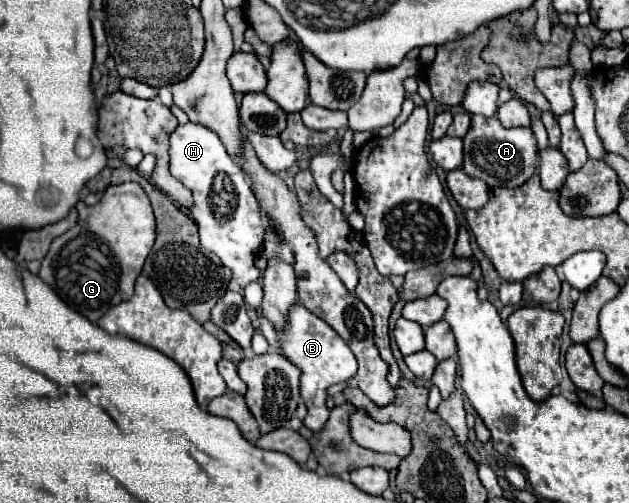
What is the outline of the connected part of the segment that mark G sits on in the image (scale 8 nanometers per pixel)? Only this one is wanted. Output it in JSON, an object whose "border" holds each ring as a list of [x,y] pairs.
{"border":[[[138,183],[110,185],[94,207],[84,203],[86,195],[84,188],[76,205],[78,223],[50,243],[38,275],[68,307],[96,323],[110,307],[132,297],[136,277],[156,239],[156,223],[152,205]]]}

